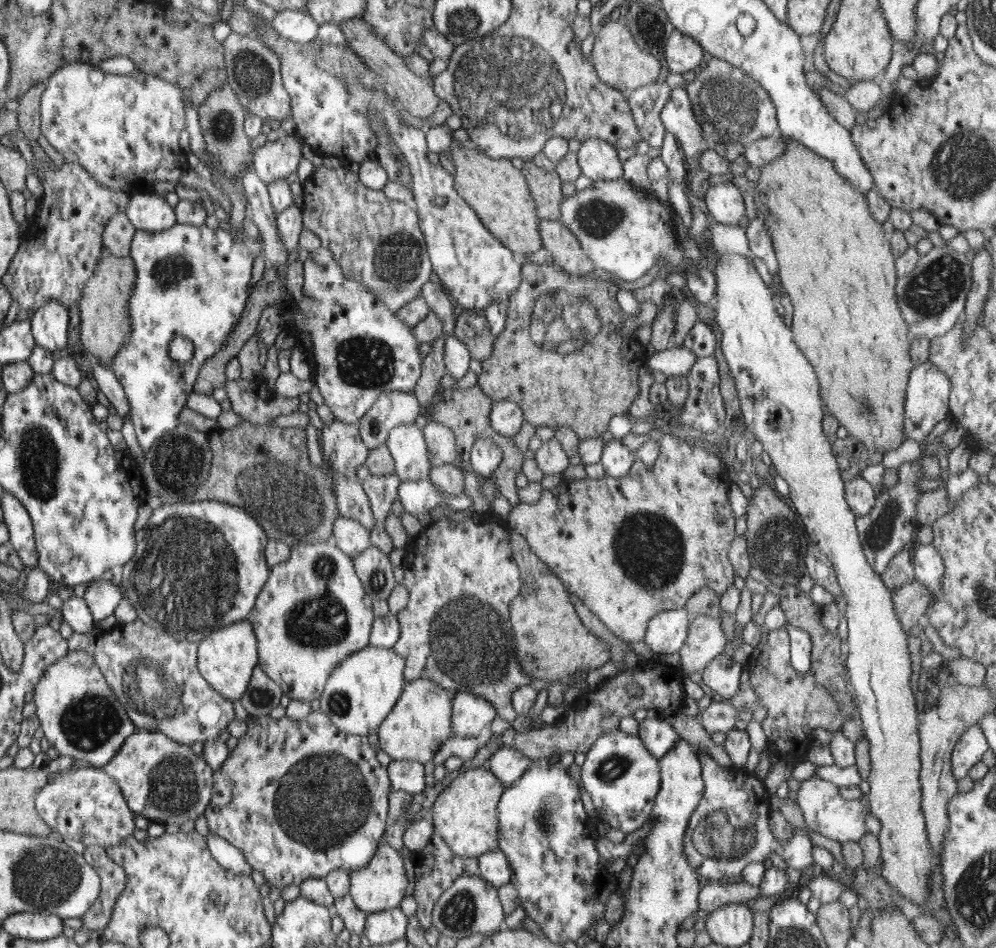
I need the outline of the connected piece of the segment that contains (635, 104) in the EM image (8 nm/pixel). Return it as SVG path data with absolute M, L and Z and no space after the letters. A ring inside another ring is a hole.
M665 82L652 83L629 92L627 101L641 140L646 140L653 154L663 145L665 126L660 113L669 99L672 88Z

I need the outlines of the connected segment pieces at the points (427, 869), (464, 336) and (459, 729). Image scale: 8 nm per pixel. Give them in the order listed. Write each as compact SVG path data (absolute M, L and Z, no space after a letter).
M436 832L430 839L428 846L422 850L411 851L411 858L414 863L415 887L412 894L417 902L416 915L421 926L425 930L432 925L432 911L435 902L444 894L456 878L464 875L474 875L478 868L475 860L467 860L465 857L458 856L451 851L451 848L444 842Z
M462 312L457 317L453 335L469 348L469 353L476 360L483 361L493 352L494 340L483 312Z
M464 691L452 697L453 736L470 739L485 735L494 717L498 716L493 703Z

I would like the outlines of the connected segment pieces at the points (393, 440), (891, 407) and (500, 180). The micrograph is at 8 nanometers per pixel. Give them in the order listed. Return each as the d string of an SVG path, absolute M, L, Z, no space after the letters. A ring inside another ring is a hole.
M415 423L398 425L385 444L396 463L395 474L401 481L428 479L432 463L423 430Z
M785 137L785 149L773 161L760 167L758 191L755 196L756 213L763 215L765 230L771 238L779 269L777 270L782 282L784 292L790 297L794 306L794 318L791 332L794 343L805 354L810 364L816 371L819 382L819 393L824 406L828 412L838 420L850 436L855 436L862 444L872 452L878 450L896 450L906 440L903 435L904 406L906 404L906 391L910 371L913 369L910 359L910 331L902 312L898 307L896 299L897 272L895 270L895 257L891 251L889 238L882 229L881 222L878 222L872 215L867 203L867 198L862 191L855 189L846 177L843 177L834 166L834 163L826 157L810 150L801 142Z
M454 137L451 140L449 149L457 168L453 179L458 194L473 207L484 225L511 251L520 256L529 256L540 250L543 242L540 242L537 203L528 192L529 184L526 184L523 172L516 170L510 159L492 157L466 146L458 150L457 140Z

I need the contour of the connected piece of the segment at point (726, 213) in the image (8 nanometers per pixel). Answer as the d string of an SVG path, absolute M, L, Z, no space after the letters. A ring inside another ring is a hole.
M734 184L710 186L704 197L706 213L717 223L738 225L746 216L743 194Z

